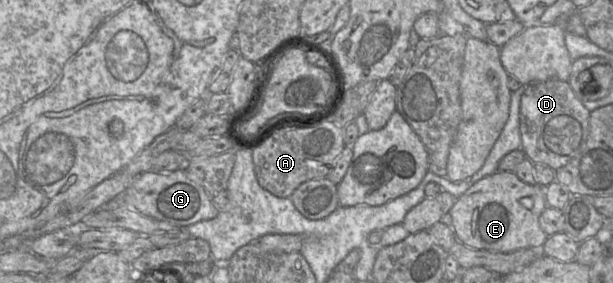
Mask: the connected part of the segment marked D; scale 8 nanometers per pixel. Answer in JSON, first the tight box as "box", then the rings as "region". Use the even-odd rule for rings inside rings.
{"box":[520,79,590,171],"region":[[[553,79],[527,86],[520,106],[521,149],[526,158],[534,164],[546,164],[556,171],[567,165],[586,146],[590,114],[567,81]]]}

